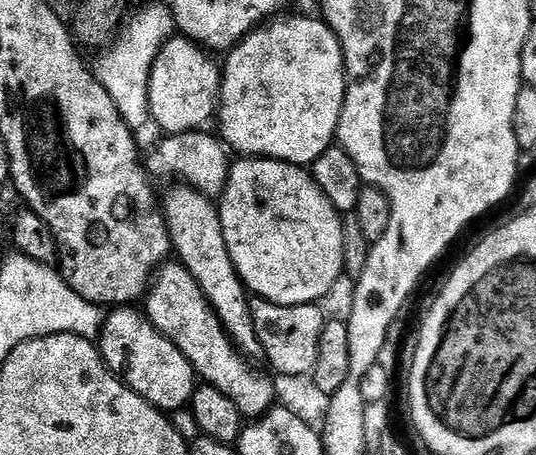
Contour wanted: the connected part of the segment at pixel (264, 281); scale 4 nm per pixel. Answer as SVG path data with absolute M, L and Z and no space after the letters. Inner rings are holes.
M239 157L232 162L231 176L227 179L227 187L217 203L221 229L225 233L225 245L229 249L229 257L233 257L233 265L237 269L243 286L252 296L260 299L268 299L277 305L292 307L293 305L305 305L306 303L318 304L335 287L339 278L344 278L345 268L343 254L345 253L345 241L343 240L343 221L341 213L331 204L329 197L317 185L314 175L310 170L295 166L294 163L282 163L279 159L264 159L262 157Z

